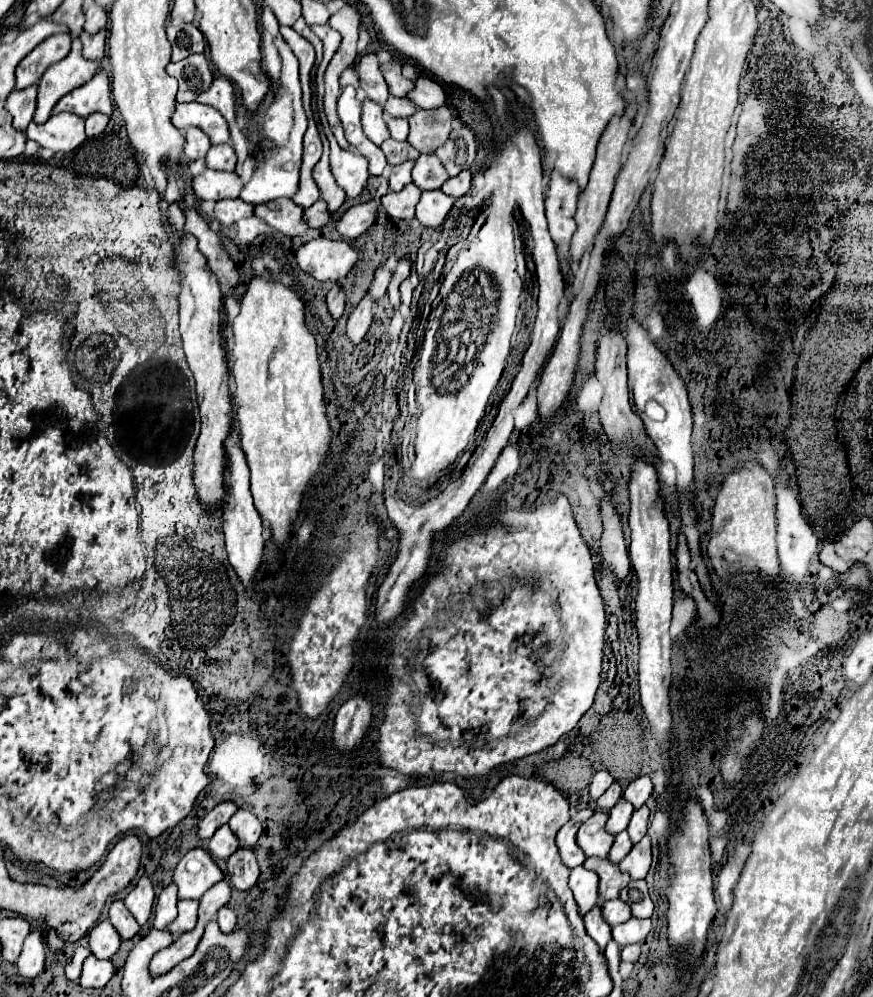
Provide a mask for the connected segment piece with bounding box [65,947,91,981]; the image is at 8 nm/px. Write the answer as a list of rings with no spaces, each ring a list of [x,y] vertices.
[[[77,947],[77,949],[75,949],[73,957],[69,959],[69,963],[67,963],[67,967],[65,967],[67,979],[71,979],[71,981],[79,979],[79,975],[81,975],[81,965],[83,965],[83,961],[85,961],[85,957],[87,957],[89,953],[91,953],[89,947]]]

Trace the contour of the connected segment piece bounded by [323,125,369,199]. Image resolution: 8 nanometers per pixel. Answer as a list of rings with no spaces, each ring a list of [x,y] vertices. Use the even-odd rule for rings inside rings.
[[[323,125],[323,127],[327,131],[327,139],[331,141],[331,171],[337,179],[337,183],[345,189],[347,197],[353,199],[367,185],[367,179],[369,179],[367,161],[363,161],[363,157],[359,157],[359,153],[355,153],[351,149],[339,149],[331,129],[327,125]]]

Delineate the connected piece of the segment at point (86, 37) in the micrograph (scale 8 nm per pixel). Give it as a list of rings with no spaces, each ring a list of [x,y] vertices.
[[[101,29],[99,33],[91,35],[91,33],[83,33],[81,35],[83,41],[83,57],[91,59],[91,61],[101,61],[105,55],[105,41],[107,41],[107,31]]]

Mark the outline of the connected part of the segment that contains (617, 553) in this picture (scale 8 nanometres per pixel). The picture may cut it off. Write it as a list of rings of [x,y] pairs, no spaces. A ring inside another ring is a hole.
[[[601,495],[601,515],[603,515],[603,537],[601,537],[601,555],[603,559],[613,567],[619,579],[625,579],[629,573],[629,555],[621,531],[619,517],[615,513],[615,507]]]

